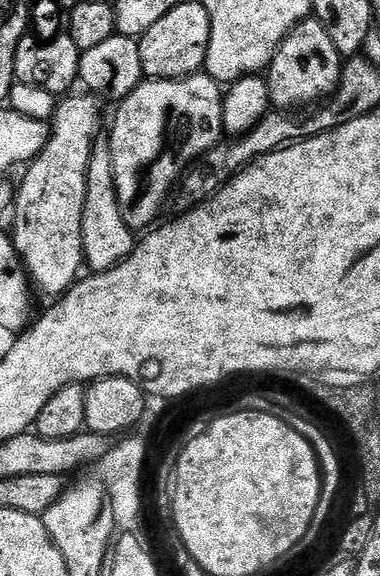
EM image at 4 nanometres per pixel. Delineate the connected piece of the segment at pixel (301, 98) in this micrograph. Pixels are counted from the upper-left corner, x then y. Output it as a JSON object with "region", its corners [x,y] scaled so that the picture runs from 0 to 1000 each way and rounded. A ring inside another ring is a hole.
{"region":[[[813,28],[750,63],[747,75],[705,113],[700,141],[711,179],[737,194],[774,194],[768,191],[811,184],[818,177],[850,179],[882,163],[897,120],[900,97],[889,83],[879,83],[879,69],[868,69],[858,49],[847,49],[829,30]]]}

